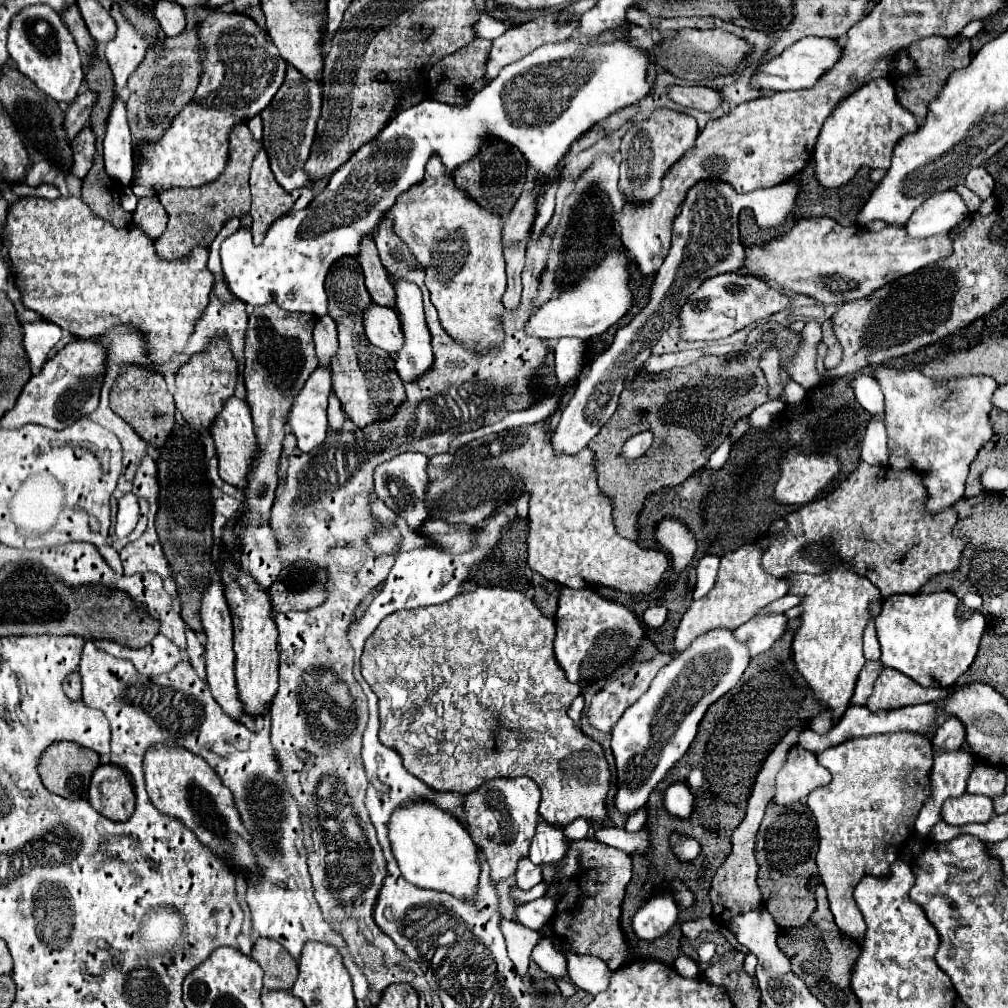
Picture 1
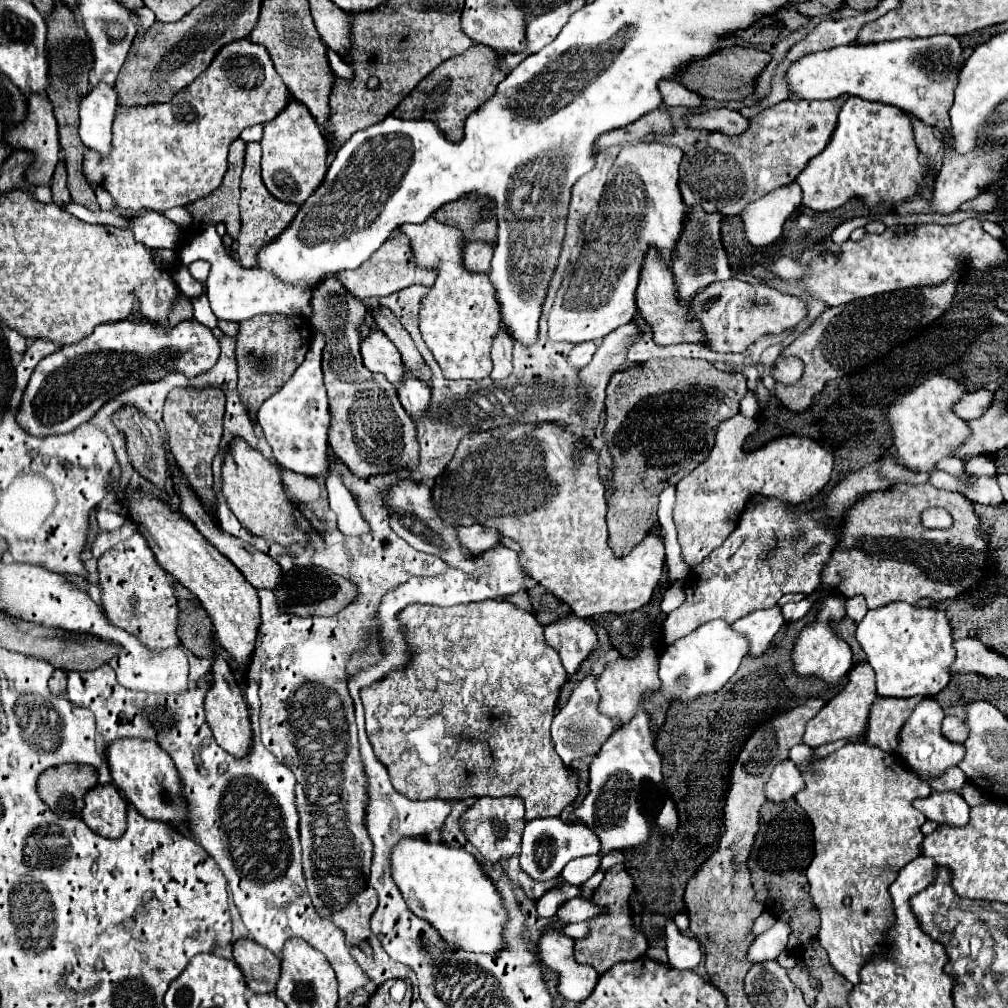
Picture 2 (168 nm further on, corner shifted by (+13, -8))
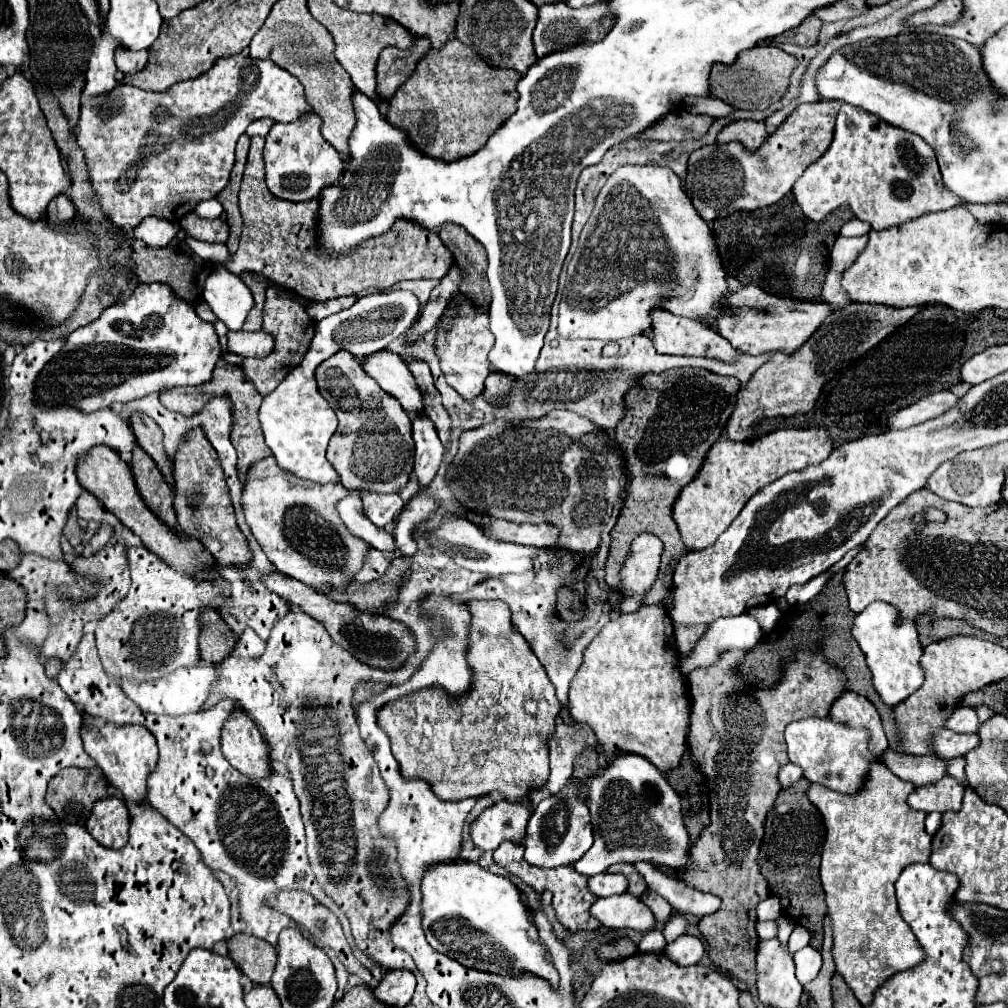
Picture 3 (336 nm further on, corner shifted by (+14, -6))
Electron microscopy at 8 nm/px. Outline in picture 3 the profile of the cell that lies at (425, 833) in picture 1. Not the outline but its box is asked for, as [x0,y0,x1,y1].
[420,861,558,987]

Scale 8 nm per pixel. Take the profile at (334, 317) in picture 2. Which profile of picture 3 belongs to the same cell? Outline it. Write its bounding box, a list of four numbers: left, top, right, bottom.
[316,351,414,493]

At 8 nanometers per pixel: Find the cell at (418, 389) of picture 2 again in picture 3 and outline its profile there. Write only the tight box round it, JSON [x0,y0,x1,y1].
[410,413,444,485]

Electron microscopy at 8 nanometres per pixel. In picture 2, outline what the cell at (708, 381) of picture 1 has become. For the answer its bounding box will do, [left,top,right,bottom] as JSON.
[603,359,747,557]

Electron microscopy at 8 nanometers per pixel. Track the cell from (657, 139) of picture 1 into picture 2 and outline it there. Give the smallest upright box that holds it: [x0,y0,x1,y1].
[549,143,687,343]

